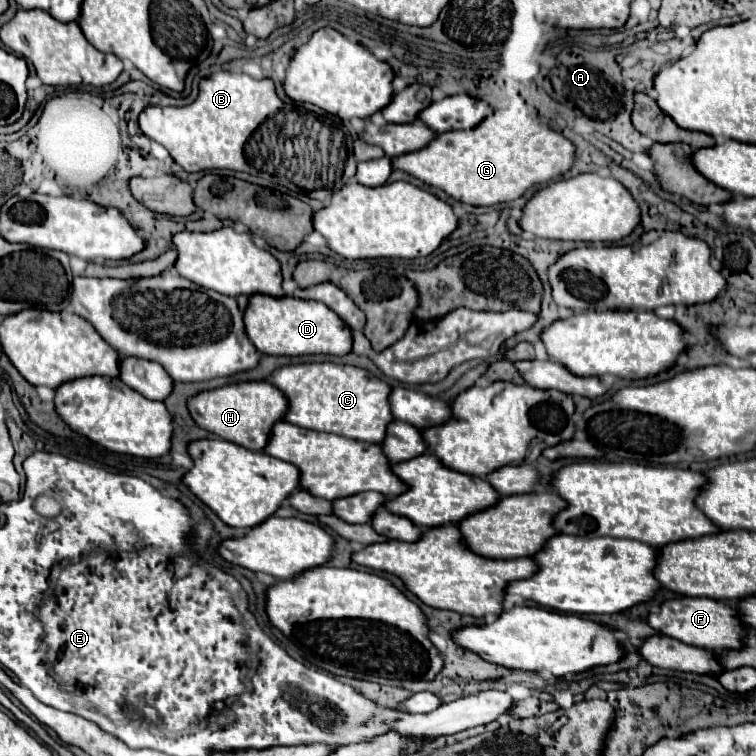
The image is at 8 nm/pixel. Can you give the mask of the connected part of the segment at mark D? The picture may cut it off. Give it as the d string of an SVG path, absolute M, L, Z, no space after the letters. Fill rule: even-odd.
M252 294L248 298L248 306L244 312L244 324L246 324L246 334L250 342L264 354L278 354L278 356L302 356L302 354L334 354L334 356L344 356L352 350L352 334L344 326L338 314L334 314L330 308L316 300L300 300L294 296L266 296L266 294Z

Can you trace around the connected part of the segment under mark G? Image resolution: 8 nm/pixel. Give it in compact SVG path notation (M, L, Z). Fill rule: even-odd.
M496 110L476 128L442 132L422 150L392 158L392 168L402 170L432 188L444 190L464 204L494 206L498 202L516 200L534 184L546 187L554 176L572 166L574 144L570 140L564 138L564 146L548 146L552 142L560 144L560 136L562 134L522 112ZM540 182L545 182L545 186Z

